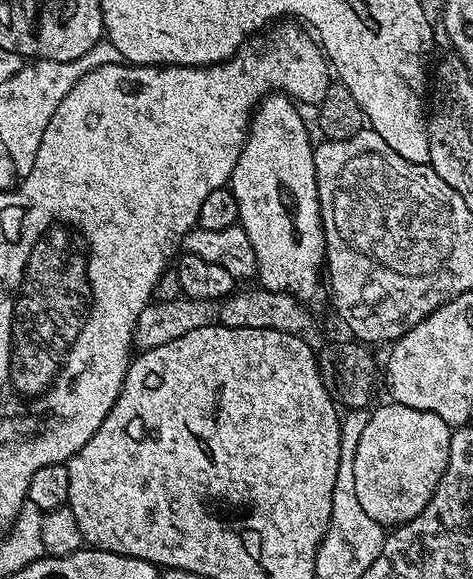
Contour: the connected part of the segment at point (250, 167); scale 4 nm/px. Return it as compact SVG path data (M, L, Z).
M282 93L269 94L259 102L229 186L233 197L237 197L238 226L245 229L245 237L249 237L257 257L258 282L271 291L287 291L300 303L311 305L314 299L322 297L325 288L325 256L329 240L323 236L324 212L323 215L319 212L321 192L315 180L315 147L298 110L295 100Z

